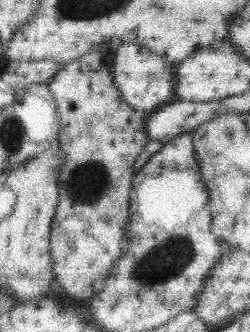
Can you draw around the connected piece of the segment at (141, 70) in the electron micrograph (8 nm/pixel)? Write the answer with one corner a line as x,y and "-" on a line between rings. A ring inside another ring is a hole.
122,43
111,51
114,62
110,71
114,84
120,91
121,99
132,110
146,115
174,98
173,92
176,83
174,65
167,63
159,54
152,52
146,46
134,43

